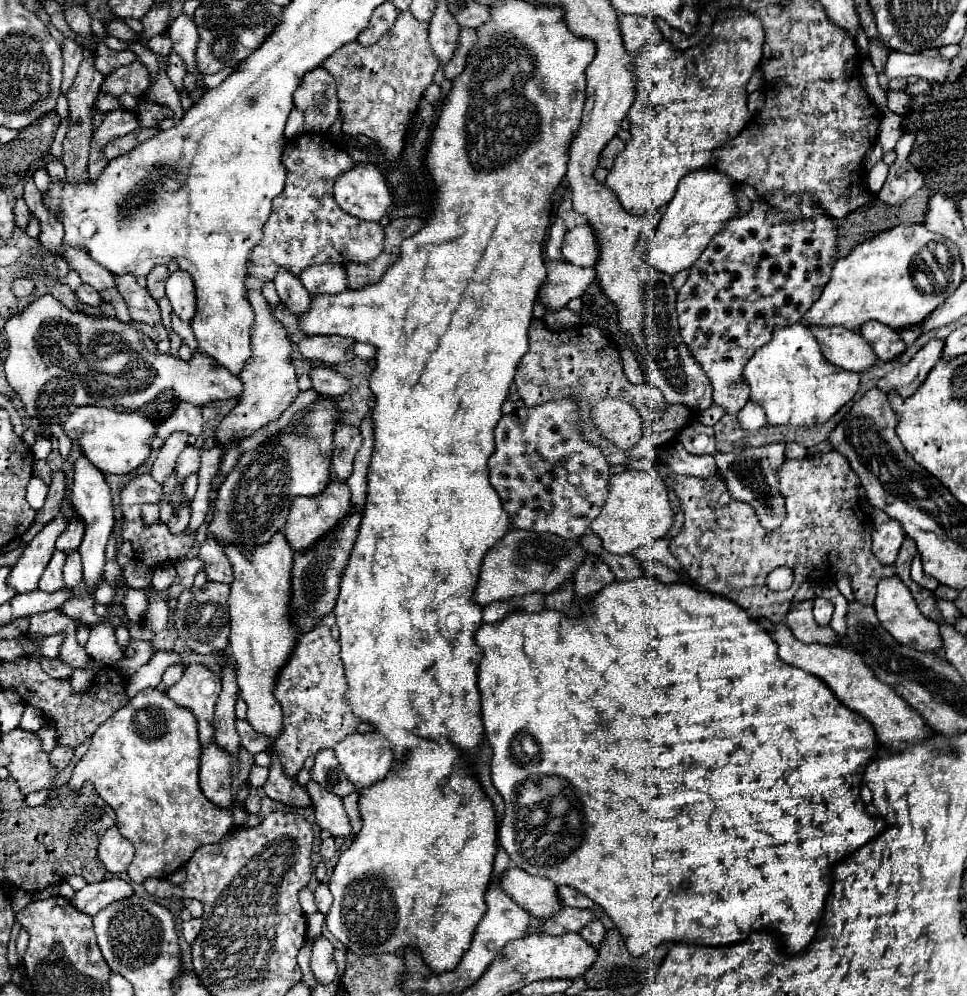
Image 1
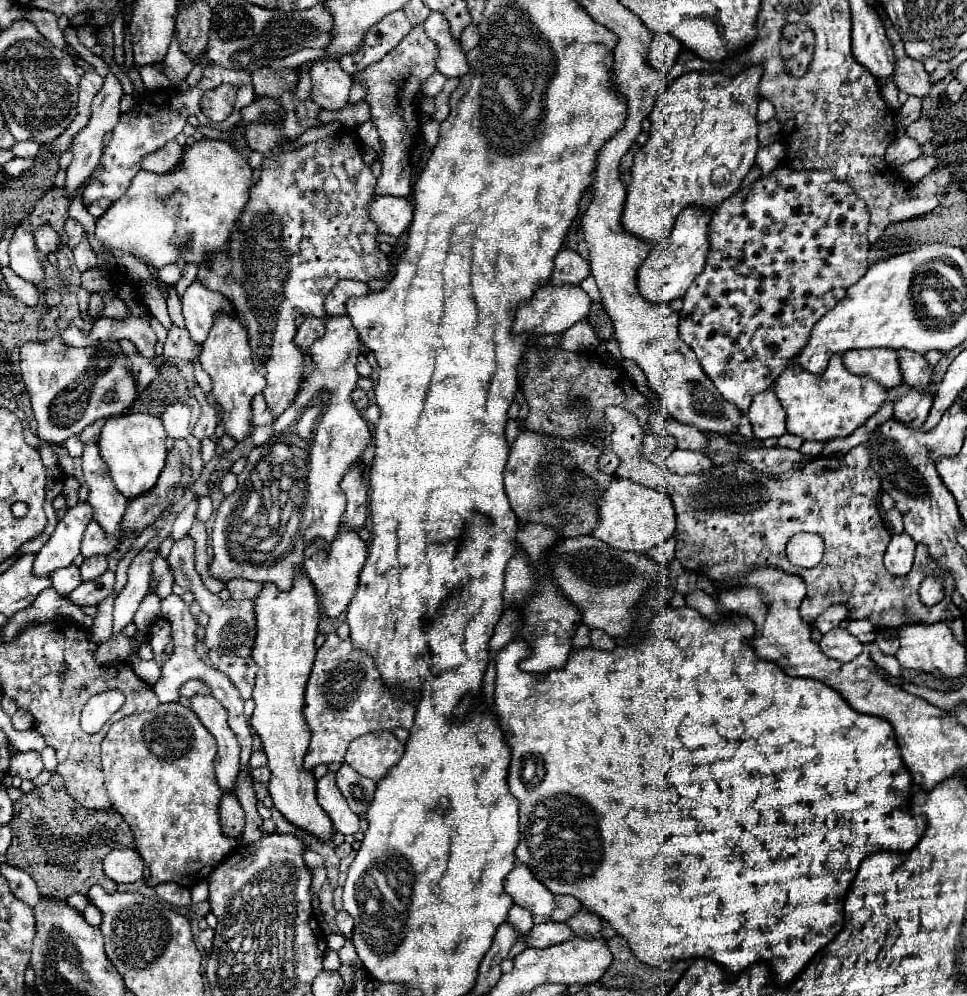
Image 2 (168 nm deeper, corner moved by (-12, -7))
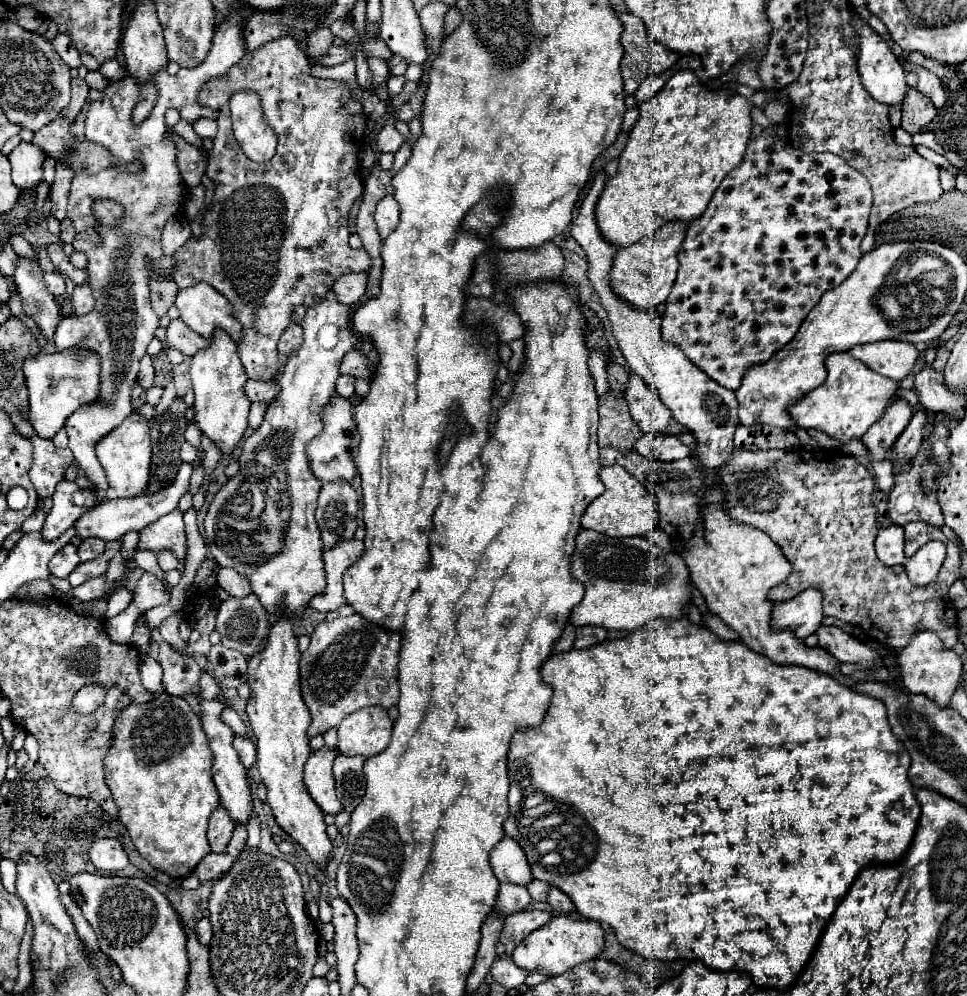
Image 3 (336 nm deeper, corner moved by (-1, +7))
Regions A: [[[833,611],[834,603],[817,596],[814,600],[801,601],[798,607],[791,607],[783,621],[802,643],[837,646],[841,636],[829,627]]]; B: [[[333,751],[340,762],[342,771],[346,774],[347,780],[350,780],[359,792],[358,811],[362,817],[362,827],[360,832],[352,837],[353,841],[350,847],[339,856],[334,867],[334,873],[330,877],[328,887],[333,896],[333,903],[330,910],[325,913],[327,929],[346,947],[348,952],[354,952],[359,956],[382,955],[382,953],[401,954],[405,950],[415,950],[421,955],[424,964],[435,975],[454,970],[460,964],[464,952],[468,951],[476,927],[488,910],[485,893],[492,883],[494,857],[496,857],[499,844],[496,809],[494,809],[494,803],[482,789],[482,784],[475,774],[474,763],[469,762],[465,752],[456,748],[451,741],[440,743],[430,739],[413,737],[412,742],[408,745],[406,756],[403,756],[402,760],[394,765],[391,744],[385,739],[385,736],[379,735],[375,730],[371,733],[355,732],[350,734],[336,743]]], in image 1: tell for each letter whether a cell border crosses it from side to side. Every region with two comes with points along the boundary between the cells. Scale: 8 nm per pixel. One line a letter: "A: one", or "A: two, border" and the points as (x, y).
A: two, border (813, 600), (813, 618), (822, 626), (828, 626)
B: two, border (394, 765), (383, 778), (358, 791)

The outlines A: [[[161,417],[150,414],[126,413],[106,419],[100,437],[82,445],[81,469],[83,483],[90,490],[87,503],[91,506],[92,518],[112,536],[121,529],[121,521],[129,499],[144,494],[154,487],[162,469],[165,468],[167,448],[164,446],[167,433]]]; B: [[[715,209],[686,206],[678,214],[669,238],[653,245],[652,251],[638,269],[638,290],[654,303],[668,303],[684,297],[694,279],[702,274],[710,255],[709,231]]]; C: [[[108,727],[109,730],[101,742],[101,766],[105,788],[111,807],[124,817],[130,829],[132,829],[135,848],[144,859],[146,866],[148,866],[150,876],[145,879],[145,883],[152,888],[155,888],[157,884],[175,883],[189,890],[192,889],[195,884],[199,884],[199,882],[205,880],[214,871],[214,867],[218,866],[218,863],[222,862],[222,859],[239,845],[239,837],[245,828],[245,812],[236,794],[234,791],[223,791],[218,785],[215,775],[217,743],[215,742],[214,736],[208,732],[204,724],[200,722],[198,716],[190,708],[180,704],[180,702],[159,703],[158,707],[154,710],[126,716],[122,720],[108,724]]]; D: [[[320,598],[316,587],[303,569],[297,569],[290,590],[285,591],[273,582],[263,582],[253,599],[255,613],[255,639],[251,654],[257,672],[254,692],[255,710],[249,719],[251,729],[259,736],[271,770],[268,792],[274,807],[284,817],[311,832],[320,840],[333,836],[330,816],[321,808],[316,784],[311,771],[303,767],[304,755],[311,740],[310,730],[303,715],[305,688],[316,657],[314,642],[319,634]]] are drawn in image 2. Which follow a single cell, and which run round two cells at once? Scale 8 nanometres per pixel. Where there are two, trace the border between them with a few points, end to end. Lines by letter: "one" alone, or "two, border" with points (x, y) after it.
A: two, border (97, 440), (98, 454), (106, 465), (111, 480), (128, 499)
B: one
C: two, border (222, 790), (218, 802), (221, 830), (225, 835), (238, 837)
D: one

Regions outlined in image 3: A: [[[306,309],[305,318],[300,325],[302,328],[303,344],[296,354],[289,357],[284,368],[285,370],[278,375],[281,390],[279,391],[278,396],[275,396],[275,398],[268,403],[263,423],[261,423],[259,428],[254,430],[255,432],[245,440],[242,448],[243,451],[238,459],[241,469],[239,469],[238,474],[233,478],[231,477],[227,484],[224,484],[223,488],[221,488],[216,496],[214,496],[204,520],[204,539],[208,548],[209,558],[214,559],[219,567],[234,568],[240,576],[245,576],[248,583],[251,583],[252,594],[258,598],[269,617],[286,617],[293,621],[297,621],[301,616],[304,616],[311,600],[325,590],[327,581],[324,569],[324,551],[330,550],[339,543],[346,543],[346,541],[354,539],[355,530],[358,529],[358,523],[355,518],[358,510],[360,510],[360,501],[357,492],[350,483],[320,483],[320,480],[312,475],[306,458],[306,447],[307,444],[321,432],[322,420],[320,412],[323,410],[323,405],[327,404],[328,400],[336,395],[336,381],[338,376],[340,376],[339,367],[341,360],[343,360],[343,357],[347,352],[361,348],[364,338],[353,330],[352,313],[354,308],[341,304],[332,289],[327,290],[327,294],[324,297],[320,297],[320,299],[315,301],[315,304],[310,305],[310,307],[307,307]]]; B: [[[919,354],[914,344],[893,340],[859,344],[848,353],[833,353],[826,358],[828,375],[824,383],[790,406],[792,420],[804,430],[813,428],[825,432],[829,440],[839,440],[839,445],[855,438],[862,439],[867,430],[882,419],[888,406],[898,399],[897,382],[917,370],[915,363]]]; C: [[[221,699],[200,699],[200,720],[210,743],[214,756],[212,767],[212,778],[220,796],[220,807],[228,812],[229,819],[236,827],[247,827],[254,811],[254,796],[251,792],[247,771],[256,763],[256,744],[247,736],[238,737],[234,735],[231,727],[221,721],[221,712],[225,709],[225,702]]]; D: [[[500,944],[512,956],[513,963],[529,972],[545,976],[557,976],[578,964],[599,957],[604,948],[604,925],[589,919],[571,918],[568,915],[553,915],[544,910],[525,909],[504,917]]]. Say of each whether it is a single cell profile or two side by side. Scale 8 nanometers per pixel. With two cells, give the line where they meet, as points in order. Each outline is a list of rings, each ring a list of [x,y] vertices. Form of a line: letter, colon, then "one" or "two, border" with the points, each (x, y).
A: two, border (322, 483), (317, 496), (314, 517), (320, 533), (323, 551)
B: two, border (847, 353), (881, 375), (897, 381)
C: two, border (235, 736), (231, 742), (232, 746), (243, 764), (248, 768)
D: two, border (553, 918), (531, 931), (512, 950), (512, 955)

